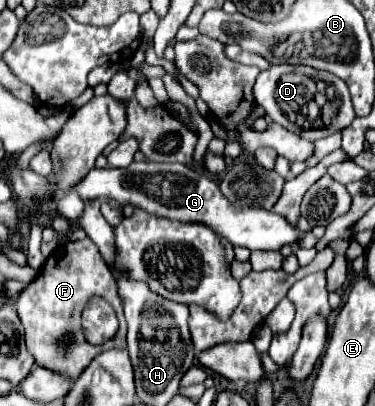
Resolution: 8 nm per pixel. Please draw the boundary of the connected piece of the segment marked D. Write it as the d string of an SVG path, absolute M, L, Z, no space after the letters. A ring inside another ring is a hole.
M272 65L268 71L262 71L254 83L254 99L274 123L308 141L346 129L356 117L348 85L332 73L306 65Z

